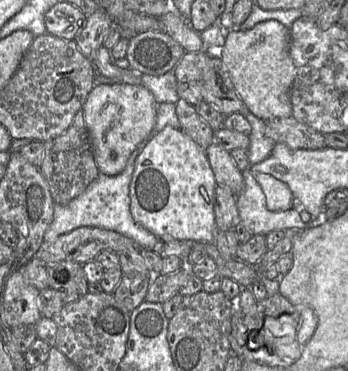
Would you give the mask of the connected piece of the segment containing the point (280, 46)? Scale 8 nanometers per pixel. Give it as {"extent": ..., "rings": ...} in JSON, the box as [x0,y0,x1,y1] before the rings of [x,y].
{"extent":[221,20,296,121],"rings":[[[268,20],[249,30],[232,29],[221,49],[221,60],[245,107],[264,121],[292,116],[290,89],[296,69],[289,54],[289,28],[277,20]]]}

